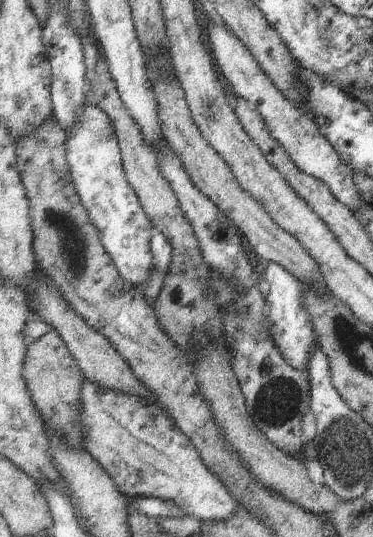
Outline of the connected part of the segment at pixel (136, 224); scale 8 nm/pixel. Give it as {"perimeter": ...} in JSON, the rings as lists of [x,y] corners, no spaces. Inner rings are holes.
{"perimeter":[[[97,106],[84,107],[75,127],[67,132],[66,148],[66,162],[76,192],[99,232],[104,250],[109,253],[122,280],[141,286],[153,272],[150,248],[153,226],[126,180],[115,130],[108,115]]]}

